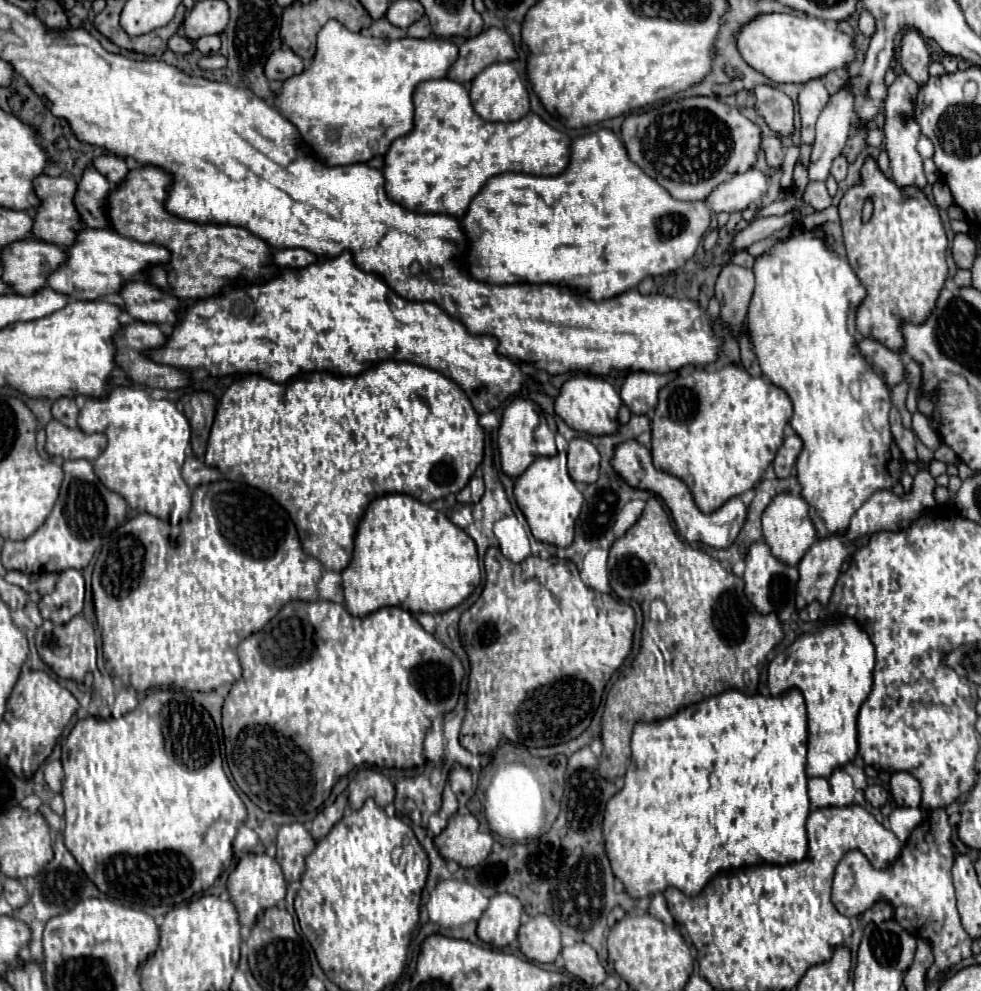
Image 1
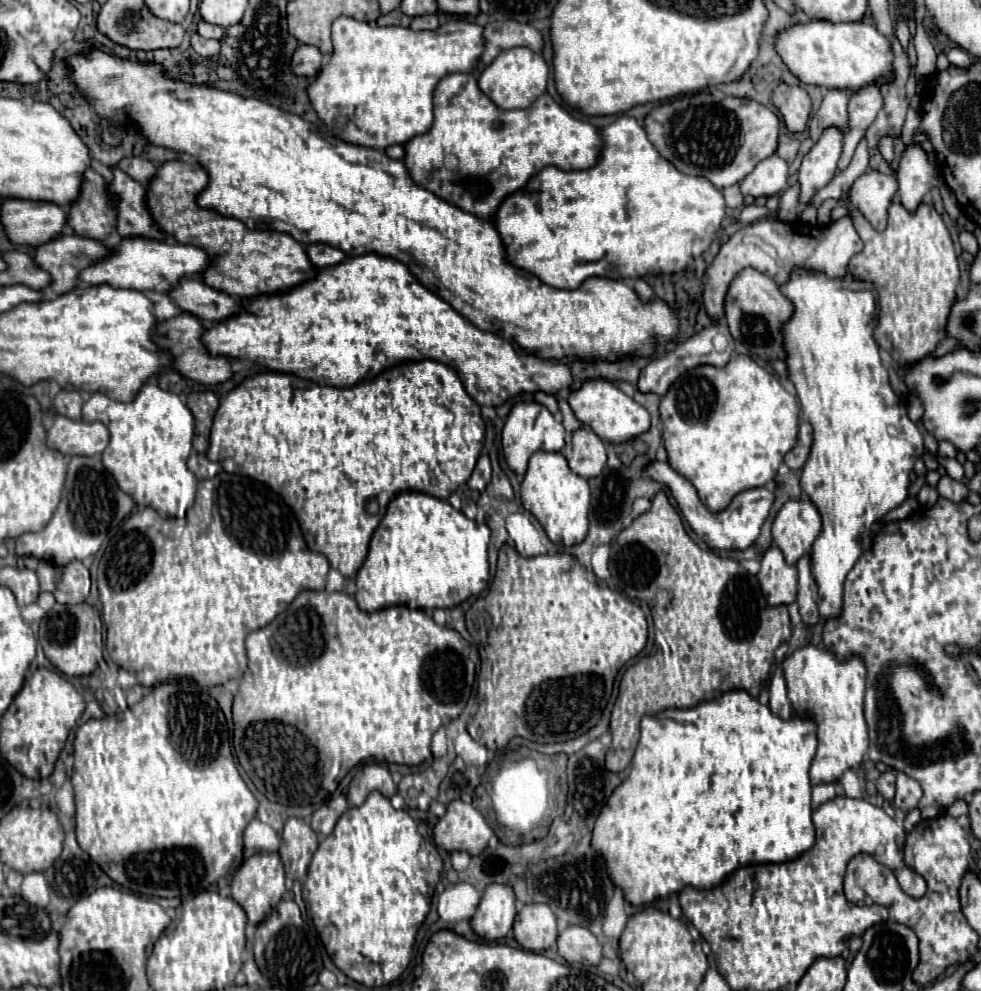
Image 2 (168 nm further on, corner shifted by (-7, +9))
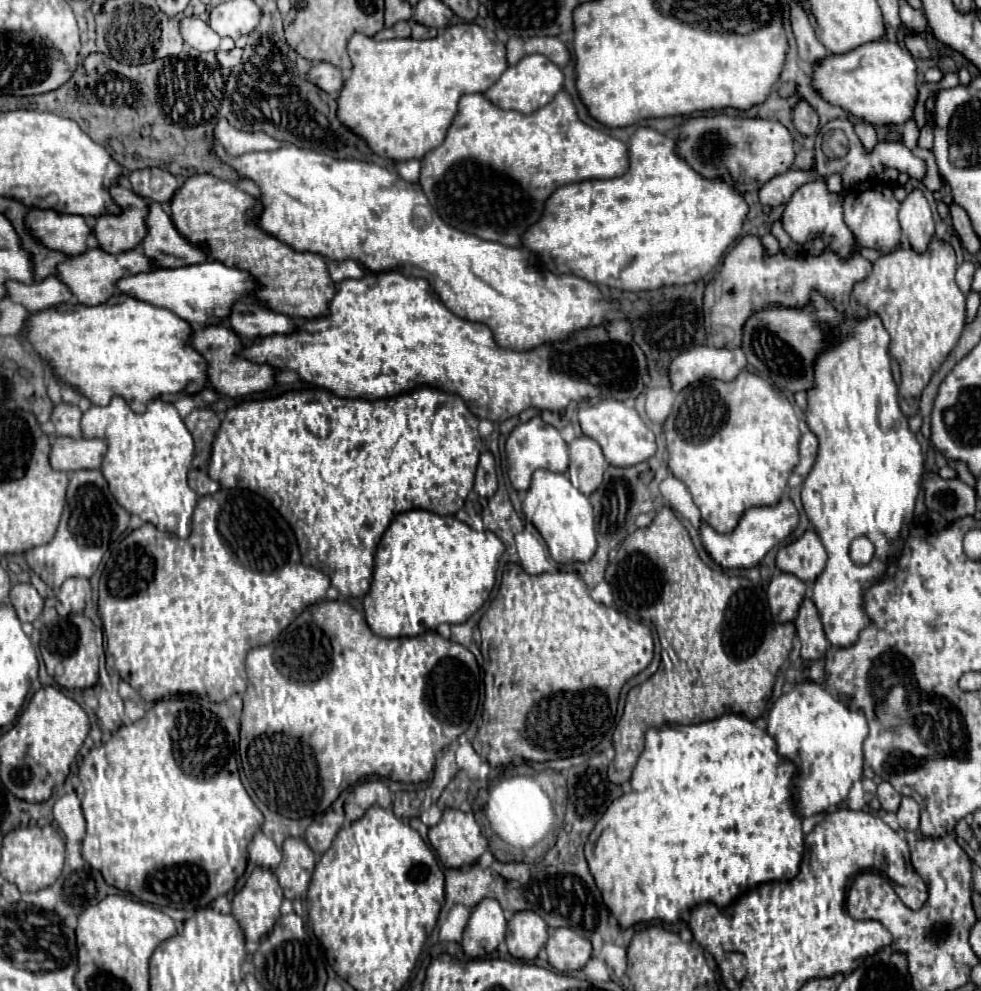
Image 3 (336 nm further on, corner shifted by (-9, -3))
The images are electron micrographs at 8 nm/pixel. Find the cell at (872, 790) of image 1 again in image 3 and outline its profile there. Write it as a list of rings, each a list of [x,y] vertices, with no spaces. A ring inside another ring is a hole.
[[[887,781],[877,785],[877,799],[885,811],[893,811],[893,813],[899,809],[901,803],[901,795]]]

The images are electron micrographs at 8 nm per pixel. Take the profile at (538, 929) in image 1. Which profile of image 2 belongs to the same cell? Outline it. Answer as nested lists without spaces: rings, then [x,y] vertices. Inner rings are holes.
[[[543,903],[525,905],[515,917],[513,933],[521,947],[537,953],[545,951],[557,941],[557,935],[559,935],[557,917],[549,909],[549,905],[543,905]]]

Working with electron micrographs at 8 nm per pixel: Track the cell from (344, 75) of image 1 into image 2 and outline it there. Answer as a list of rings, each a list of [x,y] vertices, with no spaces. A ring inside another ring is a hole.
[[[343,15],[343,17],[337,17],[333,21],[331,31],[333,31],[333,53],[331,53],[331,59],[319,69],[319,75],[313,79],[311,87],[307,87],[307,95],[311,99],[311,105],[317,111],[319,119],[327,127],[333,127],[335,119],[337,119],[337,137],[343,139],[345,143],[355,143],[359,147],[387,149],[391,145],[403,145],[403,143],[407,143],[415,135],[427,133],[431,123],[433,123],[433,89],[435,89],[435,85],[449,73],[471,73],[473,65],[477,63],[477,59],[479,59],[479,55],[483,51],[483,27],[467,23],[467,21],[459,21],[459,19],[453,19],[453,21],[437,27],[435,31],[413,31],[409,27],[371,27],[369,23],[359,23],[359,21]]]

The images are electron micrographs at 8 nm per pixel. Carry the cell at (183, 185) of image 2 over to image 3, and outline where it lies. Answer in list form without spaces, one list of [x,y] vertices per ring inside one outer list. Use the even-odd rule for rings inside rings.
[[[193,175],[175,193],[171,201],[171,211],[173,211],[171,219],[185,239],[189,239],[191,243],[207,243],[211,259],[221,261],[227,267],[249,271],[263,285],[261,289],[255,291],[257,299],[263,299],[273,311],[295,317],[295,319],[315,319],[315,317],[329,315],[329,303],[337,293],[337,285],[333,283],[327,271],[325,257],[315,255],[315,253],[299,253],[291,249],[287,243],[279,241],[277,237],[265,233],[259,227],[259,215],[263,211],[261,199],[251,197],[249,193],[237,189],[233,183],[227,183],[213,175]]]

